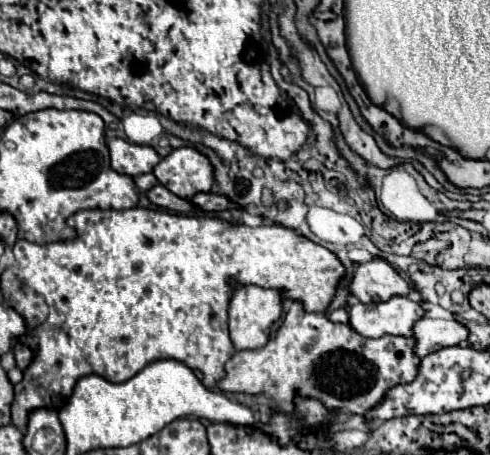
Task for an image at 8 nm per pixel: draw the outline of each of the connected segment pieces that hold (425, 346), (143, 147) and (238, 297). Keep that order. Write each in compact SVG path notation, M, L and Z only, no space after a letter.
M421 318L413 330L415 330L413 336L417 340L417 346L415 346L417 356L425 356L425 354L433 354L441 348L457 346L457 344L465 342L469 336L467 326L455 318L451 318L451 320Z
M113 138L107 146L111 152L111 168L119 174L139 176L151 172L161 160L157 150L147 144L133 144L123 138Z
M231 282L231 300L229 300L229 332L235 350L261 348L269 340L271 324L279 320L283 312L283 290L261 288L253 284L235 284Z

